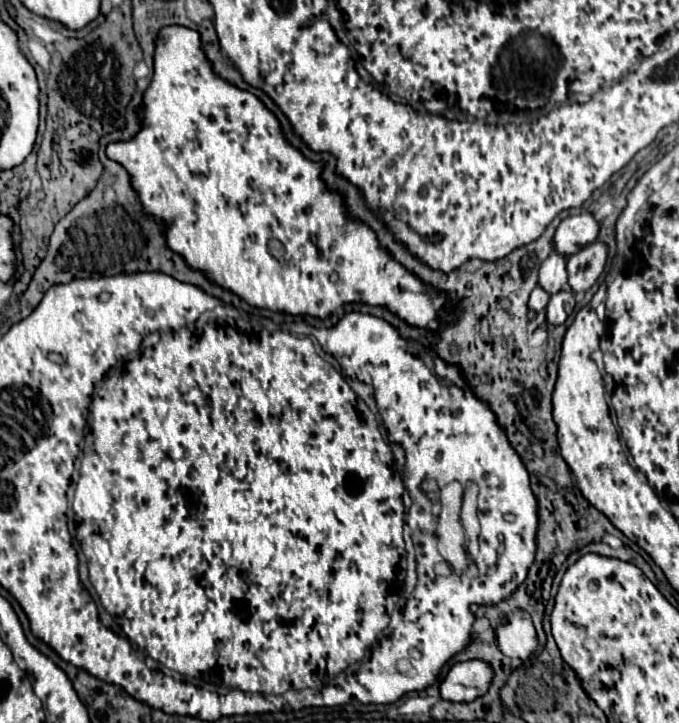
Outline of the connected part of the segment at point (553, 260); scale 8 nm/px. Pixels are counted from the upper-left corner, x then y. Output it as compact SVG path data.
M551 252L551 256L541 264L539 268L539 286L547 292L547 294L555 294L567 288L567 270L565 270L567 260L557 254Z

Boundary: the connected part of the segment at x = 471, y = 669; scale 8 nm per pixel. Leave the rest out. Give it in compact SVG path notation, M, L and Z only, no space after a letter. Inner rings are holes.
M481 660L457 662L449 668L447 676L439 684L439 694L443 700L451 702L471 702L483 696L491 684L491 666Z

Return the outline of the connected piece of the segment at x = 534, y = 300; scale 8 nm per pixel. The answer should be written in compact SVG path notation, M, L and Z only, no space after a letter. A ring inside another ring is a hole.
M537 286L533 292L531 292L531 298L529 298L529 312L531 314L539 314L541 310L545 310L545 306L547 306L547 302L549 302L549 296Z

